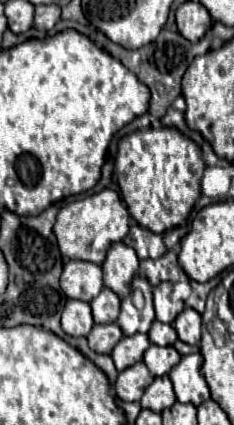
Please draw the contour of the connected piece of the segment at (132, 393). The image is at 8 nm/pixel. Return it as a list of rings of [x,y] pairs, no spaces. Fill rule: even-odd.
[[[137,362],[117,376],[115,394],[117,394],[117,398],[121,398],[125,402],[137,402],[143,396],[143,390],[151,382],[153,382],[153,376],[147,370],[147,366],[143,362]]]

